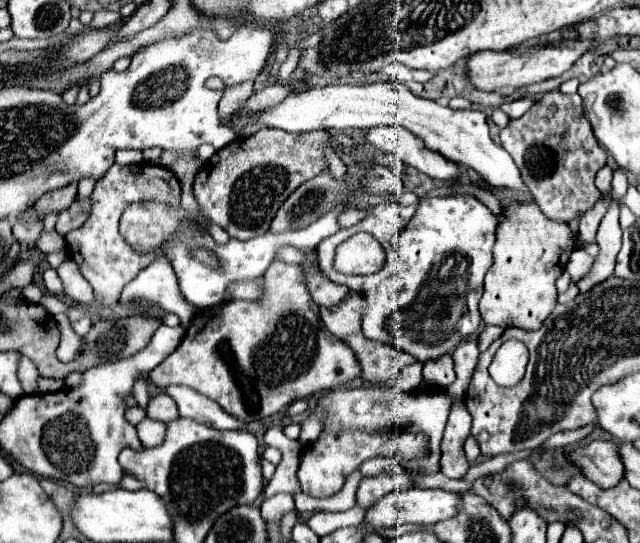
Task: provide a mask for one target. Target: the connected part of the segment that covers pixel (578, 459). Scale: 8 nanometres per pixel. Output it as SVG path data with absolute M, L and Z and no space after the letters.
M593 440L585 446L577 446L565 458L577 466L585 478L601 488L615 486L615 482L623 478L623 464L617 456L615 442Z

